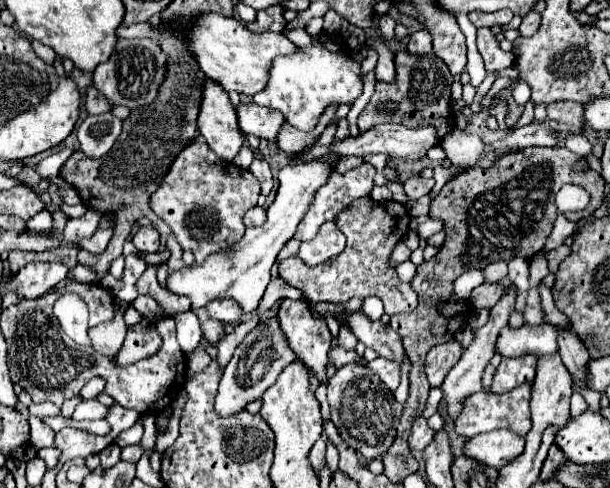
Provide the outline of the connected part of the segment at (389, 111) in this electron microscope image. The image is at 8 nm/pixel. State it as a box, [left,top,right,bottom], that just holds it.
[358,52,454,140]

